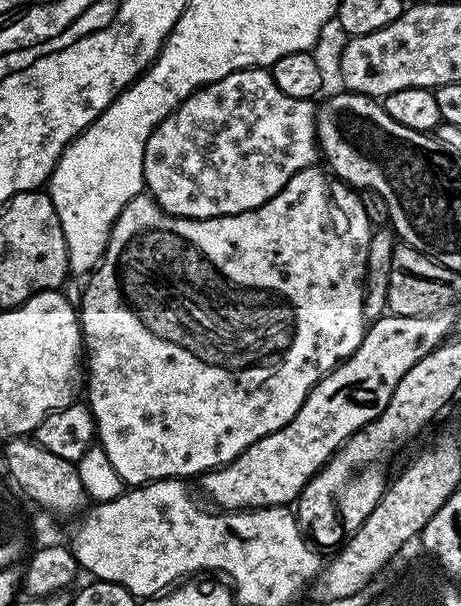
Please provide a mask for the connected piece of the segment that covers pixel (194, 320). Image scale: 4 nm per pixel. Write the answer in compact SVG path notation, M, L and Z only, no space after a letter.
M320 168L300 170L266 204L241 214L225 218L175 218L167 214L147 193L142 193L118 216L108 233L106 252L99 267L92 271L84 299L78 302L80 332L86 347L87 405L96 422L98 445L110 456L114 472L125 484L139 488L145 482L157 482L163 478L185 480L203 476L209 470L217 470L233 462L250 444L278 432L302 408L308 393L321 378L344 359L350 357L362 344L366 319L364 316L364 277L366 276L366 252L370 248L373 227L368 222L366 208L362 208L359 193L348 183L340 181Z

